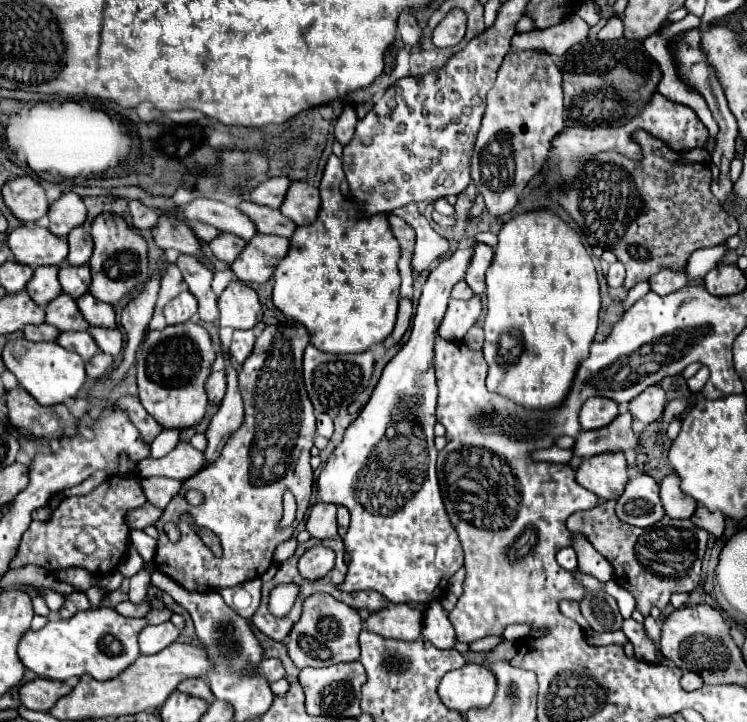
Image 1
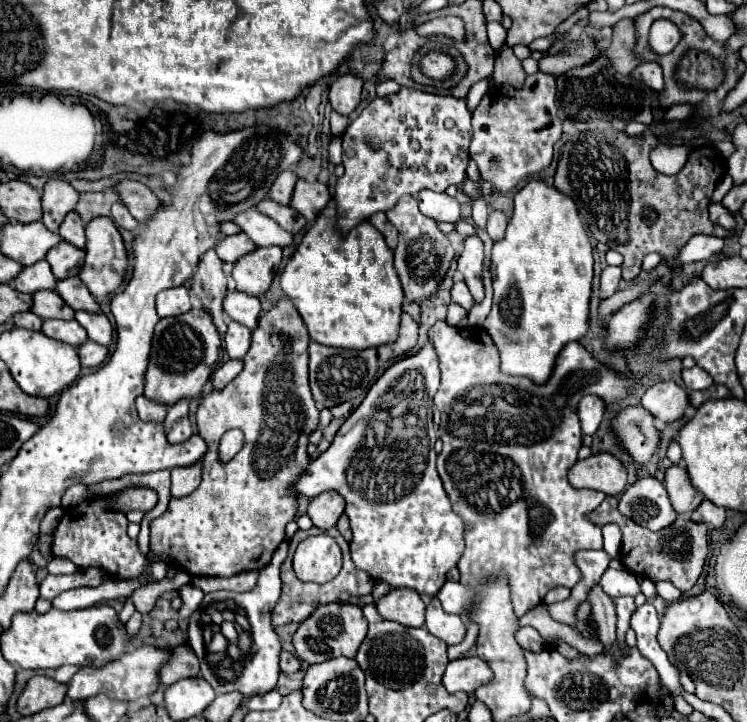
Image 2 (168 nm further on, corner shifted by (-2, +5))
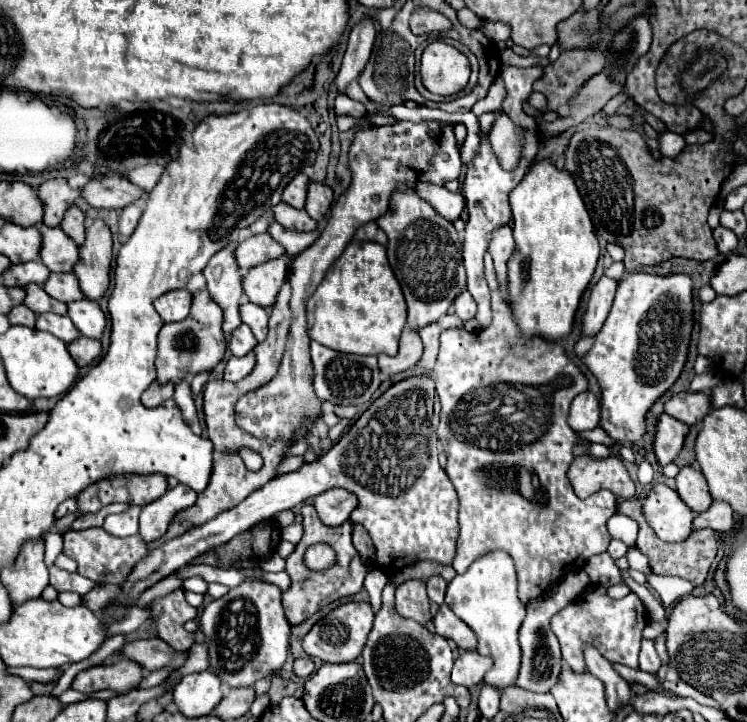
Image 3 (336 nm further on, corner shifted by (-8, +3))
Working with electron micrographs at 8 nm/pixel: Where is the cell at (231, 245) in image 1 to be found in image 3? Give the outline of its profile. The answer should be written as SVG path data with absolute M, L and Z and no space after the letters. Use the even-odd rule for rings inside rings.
M261 233L261 235L251 235L249 239L241 241L237 245L237 263L241 269L251 269L257 267L259 263L267 263L271 259L279 259L279 255L285 255L283 247L271 239L271 235Z

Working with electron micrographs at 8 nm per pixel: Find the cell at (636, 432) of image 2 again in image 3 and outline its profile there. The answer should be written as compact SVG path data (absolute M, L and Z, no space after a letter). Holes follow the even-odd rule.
M663 413L659 417L657 435L655 435L655 455L657 455L661 467L675 461L675 457L679 455L679 451L683 447L687 433L689 433L689 425L673 419L667 413Z

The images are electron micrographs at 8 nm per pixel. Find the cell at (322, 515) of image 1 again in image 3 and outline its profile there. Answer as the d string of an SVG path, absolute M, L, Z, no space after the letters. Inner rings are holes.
M327 489L313 499L313 505L325 525L337 527L349 519L357 507L357 497L347 489Z

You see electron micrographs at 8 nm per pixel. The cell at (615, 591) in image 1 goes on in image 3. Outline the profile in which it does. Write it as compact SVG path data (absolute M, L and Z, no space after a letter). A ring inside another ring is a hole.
M591 585L579 595L579 599L571 601L567 607L563 607L563 611L559 611L551 619L551 627L561 643L565 663L575 673L585 673L587 671L583 659L585 645L593 645L611 663L621 663L631 669L639 669L637 655L639 655L641 631L645 629L647 621L649 621L647 609L643 607L643 603L635 593L629 593L623 599L611 599L603 585Z

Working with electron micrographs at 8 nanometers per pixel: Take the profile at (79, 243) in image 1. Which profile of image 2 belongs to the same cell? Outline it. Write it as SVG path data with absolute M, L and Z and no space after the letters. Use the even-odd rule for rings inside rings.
M73 211L73 213L69 213L65 217L65 221L61 223L59 235L67 243L71 243L71 245L75 245L79 249L85 249L85 225L83 225L83 221L81 221L81 217L79 217L77 211Z

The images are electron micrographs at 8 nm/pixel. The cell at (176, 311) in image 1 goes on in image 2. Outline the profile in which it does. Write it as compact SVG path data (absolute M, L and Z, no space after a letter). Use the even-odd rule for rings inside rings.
M175 287L161 291L157 295L157 313L159 317L173 317L191 311L191 299L187 287Z

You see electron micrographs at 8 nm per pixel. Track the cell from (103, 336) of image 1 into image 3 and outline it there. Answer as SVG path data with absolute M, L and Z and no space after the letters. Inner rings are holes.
M79 299L73 303L67 303L67 315L71 317L73 325L79 329L81 335L101 339L105 331L105 313L99 309L95 301L89 299Z

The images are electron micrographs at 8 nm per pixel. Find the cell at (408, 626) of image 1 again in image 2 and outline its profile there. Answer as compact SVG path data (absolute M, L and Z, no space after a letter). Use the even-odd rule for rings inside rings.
M391 589L375 605L383 619L397 621L405 627L423 627L425 623L425 603L413 589Z

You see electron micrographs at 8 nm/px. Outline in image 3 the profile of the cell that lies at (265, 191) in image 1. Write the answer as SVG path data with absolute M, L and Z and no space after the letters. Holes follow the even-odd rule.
M299 173L283 191L283 201L289 203L295 209L303 209L305 201L307 201L307 185L309 185L309 177L305 173Z

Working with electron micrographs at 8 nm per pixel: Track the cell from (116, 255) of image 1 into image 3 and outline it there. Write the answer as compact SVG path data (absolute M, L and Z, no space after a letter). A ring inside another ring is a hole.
M95 219L85 229L85 243L79 245L79 263L75 265L81 293L87 299L101 299L107 291L111 257L111 231L101 219Z

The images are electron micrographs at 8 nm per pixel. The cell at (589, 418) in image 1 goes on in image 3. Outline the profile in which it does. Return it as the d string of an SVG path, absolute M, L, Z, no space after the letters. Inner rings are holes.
M583 391L571 401L567 423L575 431L595 429L599 425L599 397L591 391Z

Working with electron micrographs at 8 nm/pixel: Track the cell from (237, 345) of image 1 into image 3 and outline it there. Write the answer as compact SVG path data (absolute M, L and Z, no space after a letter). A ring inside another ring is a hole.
M245 323L239 325L239 327L231 333L229 351L231 351L235 357L247 355L249 351L253 351L255 345L257 345L257 339L255 339L255 335L251 333L251 329L249 329Z

